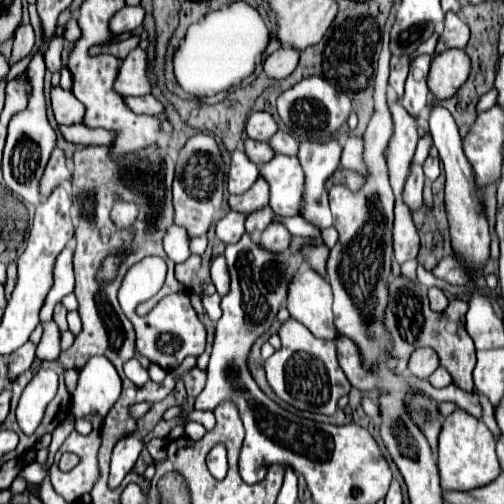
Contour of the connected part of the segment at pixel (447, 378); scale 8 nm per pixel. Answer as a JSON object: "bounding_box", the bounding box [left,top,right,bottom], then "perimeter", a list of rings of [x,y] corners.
{"bounding_box":[430,366,454,388],"perimeter":[[[440,366],[440,368],[430,376],[430,384],[432,384],[434,388],[446,388],[446,386],[450,386],[450,384],[454,384],[454,382],[452,382],[452,376],[448,374],[448,370]]]}

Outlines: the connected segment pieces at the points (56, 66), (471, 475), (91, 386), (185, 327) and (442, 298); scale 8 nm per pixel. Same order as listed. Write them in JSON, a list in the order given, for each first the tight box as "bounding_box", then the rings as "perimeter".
[{"bounding_box":[44,36,64,74],"perimeter":[[[58,36],[50,42],[46,54],[44,54],[44,62],[46,62],[46,68],[48,72],[52,74],[58,74],[62,70],[62,50],[64,50],[64,38]]]},{"bounding_box":[438,408,502,492],"perimeter":[[[456,408],[444,420],[442,434],[438,438],[438,472],[440,472],[440,486],[448,492],[482,488],[494,482],[502,472],[500,462],[496,458],[492,432],[462,408]]]},{"bounding_box":[71,356,122,418],"perimeter":[[[94,356],[94,358],[90,358],[90,362],[80,370],[76,389],[71,396],[73,398],[71,399],[71,413],[75,418],[87,416],[88,418],[92,418],[94,414],[106,416],[106,414],[114,408],[114,404],[118,402],[120,392],[122,392],[122,382],[120,382],[120,376],[118,376],[114,364],[108,362],[108,358],[104,358],[104,356]]]},{"bounding_box":[132,294,206,370],"perimeter":[[[188,294],[164,296],[150,314],[132,320],[136,330],[136,350],[164,370],[176,370],[186,356],[200,356],[206,346],[206,328],[190,304]]]},{"bounding_box":[428,288,450,312],"perimeter":[[[430,288],[430,290],[428,290],[428,298],[430,298],[432,310],[436,310],[436,312],[446,310],[446,306],[450,304],[450,300],[446,298],[446,294],[444,294],[440,288]]]}]

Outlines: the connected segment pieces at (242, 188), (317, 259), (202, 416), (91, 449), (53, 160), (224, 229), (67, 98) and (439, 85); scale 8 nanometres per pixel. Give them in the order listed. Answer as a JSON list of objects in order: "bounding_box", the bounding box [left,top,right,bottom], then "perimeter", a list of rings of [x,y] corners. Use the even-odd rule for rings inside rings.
[{"bounding_box":[228,150,260,194],"perimeter":[[[242,150],[232,152],[232,164],[228,174],[228,190],[230,194],[242,194],[246,192],[258,178],[260,170]]]},{"bounding_box":[304,246,328,274],"perimeter":[[[318,246],[318,248],[304,248],[304,256],[310,262],[310,266],[324,274],[326,272],[326,258],[328,258],[328,248],[326,246]]]},{"bounding_box":[188,410,216,432],"perimeter":[[[194,410],[194,412],[188,414],[188,420],[196,420],[196,422],[200,422],[208,432],[214,430],[214,426],[216,426],[216,418],[214,418],[212,412],[200,412],[200,410]]]},{"bounding_box":[50,430,100,502],"perimeter":[[[76,430],[66,438],[66,442],[56,452],[54,464],[50,468],[50,480],[54,490],[66,500],[76,502],[82,494],[90,492],[98,482],[98,448],[100,448],[100,434],[92,430],[88,436],[80,436]],[[64,452],[80,454],[80,464],[70,472],[60,472],[58,460]]]},{"bounding_box":[40,148,72,198],"perimeter":[[[54,148],[52,156],[50,156],[50,162],[44,170],[44,176],[42,176],[42,182],[40,182],[40,194],[42,198],[48,198],[52,194],[52,190],[56,186],[60,186],[64,180],[70,180],[72,178],[72,172],[66,164],[66,156],[60,148]]]},{"bounding_box":[216,212,248,244],"perimeter":[[[230,212],[228,216],[224,216],[224,218],[216,224],[216,236],[218,236],[224,244],[238,242],[238,240],[242,238],[242,234],[246,232],[246,228],[244,228],[246,218],[248,218],[248,214]]]},{"bounding_box":[52,86,84,124],"perimeter":[[[60,86],[52,88],[52,110],[58,124],[78,124],[84,118],[84,106],[76,100],[76,96]]]},{"bounding_box":[428,50,470,100],"perimeter":[[[446,50],[432,60],[428,86],[438,100],[444,100],[452,98],[468,76],[470,76],[468,54],[464,50]]]}]

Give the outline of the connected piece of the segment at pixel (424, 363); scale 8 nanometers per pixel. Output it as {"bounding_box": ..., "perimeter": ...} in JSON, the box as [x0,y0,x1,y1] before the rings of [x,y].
{"bounding_box":[410,348,440,378],"perimeter":[[[418,348],[414,350],[414,354],[410,356],[410,372],[418,378],[428,378],[436,368],[440,366],[440,358],[436,354],[436,350],[432,348]]]}

